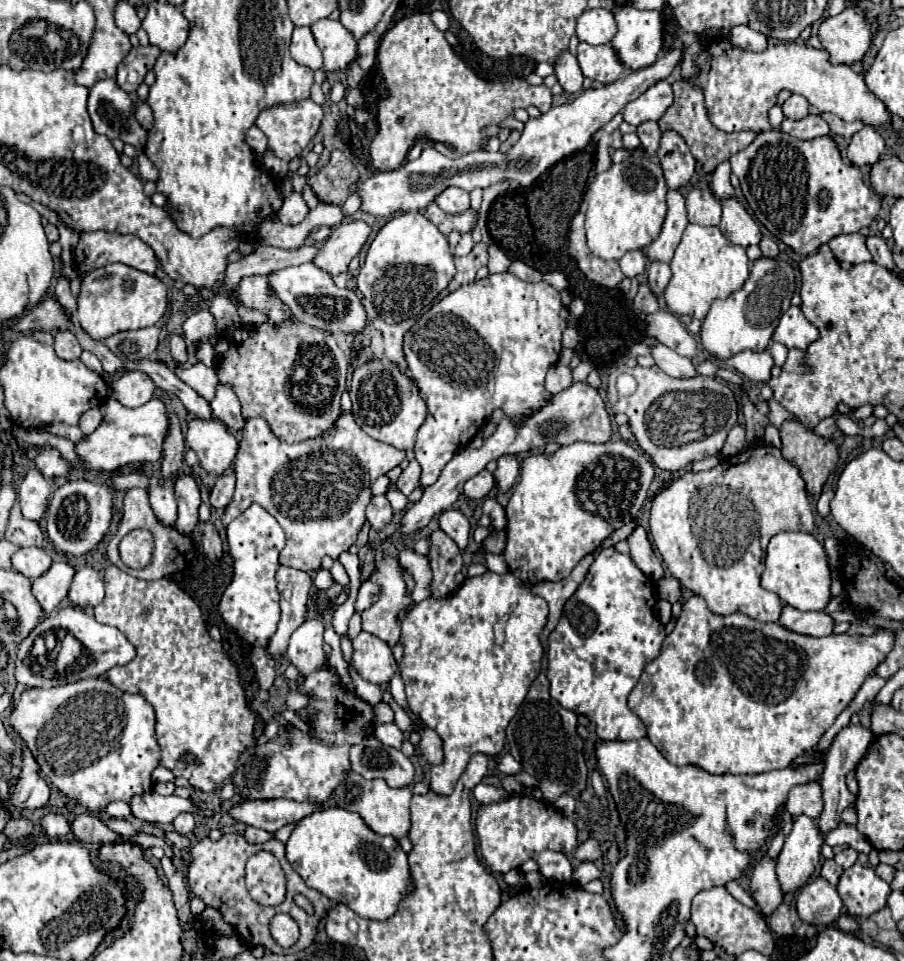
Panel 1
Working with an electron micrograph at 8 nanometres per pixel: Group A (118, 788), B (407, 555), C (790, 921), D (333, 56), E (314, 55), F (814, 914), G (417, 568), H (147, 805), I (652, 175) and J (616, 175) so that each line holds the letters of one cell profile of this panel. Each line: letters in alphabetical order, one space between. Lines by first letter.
A
B G
C
D
E
F
H
I J

